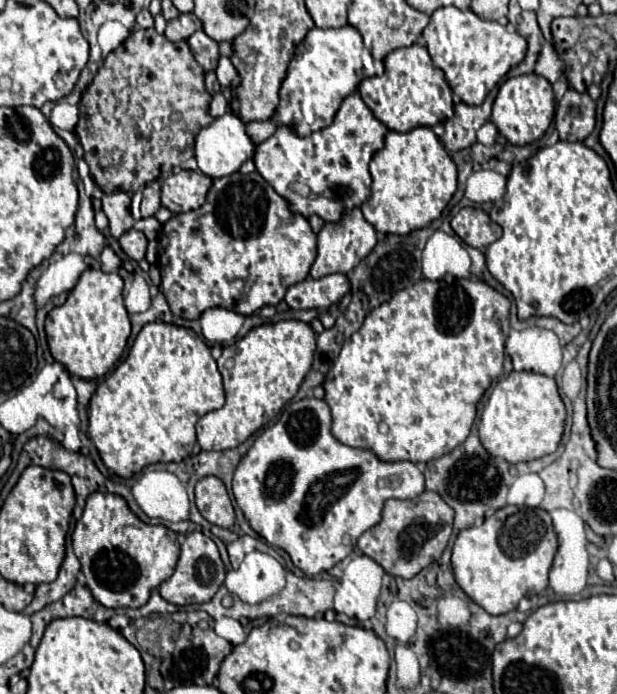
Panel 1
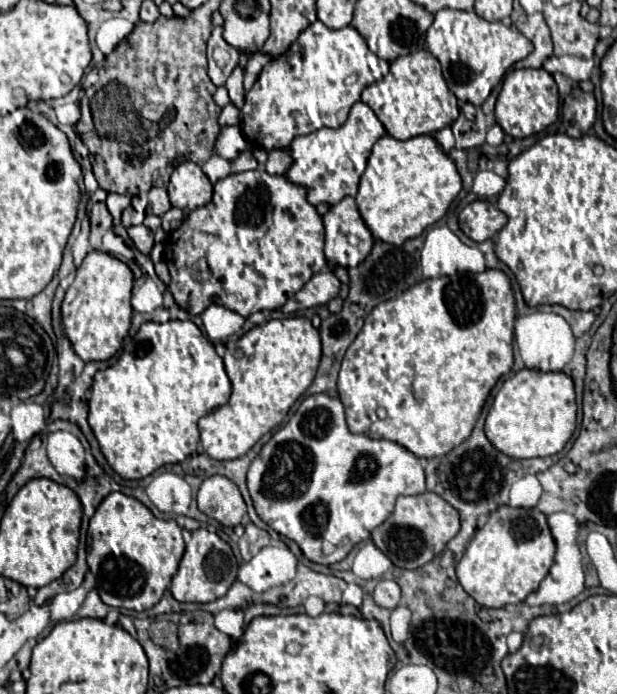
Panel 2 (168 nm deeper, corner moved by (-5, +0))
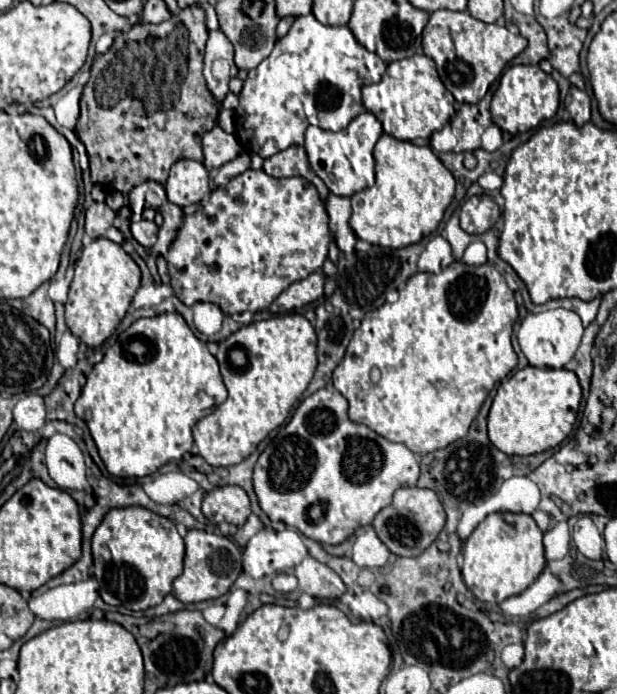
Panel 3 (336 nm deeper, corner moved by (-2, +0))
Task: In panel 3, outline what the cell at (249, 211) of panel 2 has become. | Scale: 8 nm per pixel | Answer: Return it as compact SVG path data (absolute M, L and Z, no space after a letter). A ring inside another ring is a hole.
M247 169L223 187L217 187L193 215L183 219L179 233L165 255L171 289L187 307L193 307L199 301L209 301L219 305L227 315L267 309L291 283L301 281L323 267L331 243L327 223L329 217L325 205L313 183L303 177L275 179L265 171Z

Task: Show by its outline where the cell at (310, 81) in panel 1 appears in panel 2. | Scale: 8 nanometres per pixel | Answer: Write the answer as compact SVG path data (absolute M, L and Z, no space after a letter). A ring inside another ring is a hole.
M322 21L308 25L298 39L276 59L272 59L256 77L252 89L246 93L242 107L242 133L252 147L266 151L286 149L294 137L308 135L320 127L340 127L352 109L360 101L360 93L366 85L383 79L390 71L390 63L372 53L362 35L354 27L328 29Z

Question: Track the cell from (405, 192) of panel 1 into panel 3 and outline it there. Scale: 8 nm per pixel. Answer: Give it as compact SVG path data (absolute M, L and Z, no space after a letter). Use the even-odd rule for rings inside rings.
M383 135L373 149L375 185L351 197L353 215L349 219L355 235L367 243L399 249L421 241L433 233L455 195L455 177L439 157L423 145L399 141Z

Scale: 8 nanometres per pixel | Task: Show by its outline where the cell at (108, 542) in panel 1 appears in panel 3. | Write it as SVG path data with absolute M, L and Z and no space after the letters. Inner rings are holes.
M145 507L109 509L93 533L91 547L101 599L127 611L145 611L159 605L183 571L185 545L175 523Z

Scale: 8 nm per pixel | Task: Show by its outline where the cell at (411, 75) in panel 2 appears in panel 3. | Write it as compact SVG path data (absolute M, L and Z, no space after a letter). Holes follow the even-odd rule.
M413 55L389 63L379 83L362 88L361 100L365 109L381 121L383 131L401 141L429 139L435 131L447 125L456 113L453 95L443 87L433 59L425 55Z

